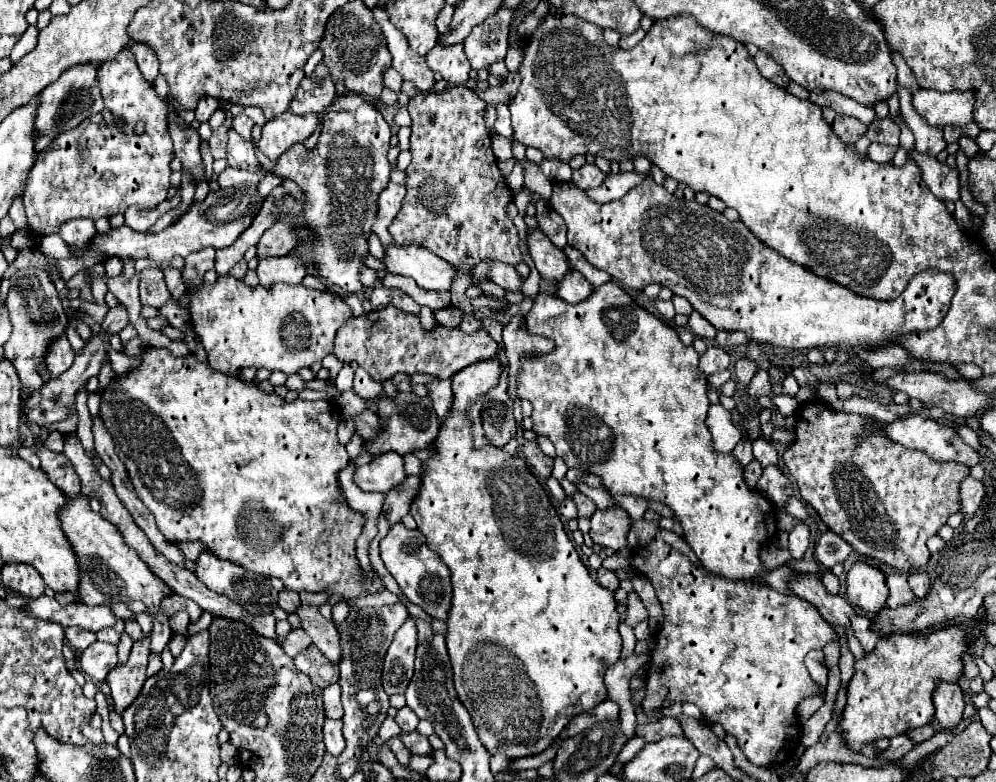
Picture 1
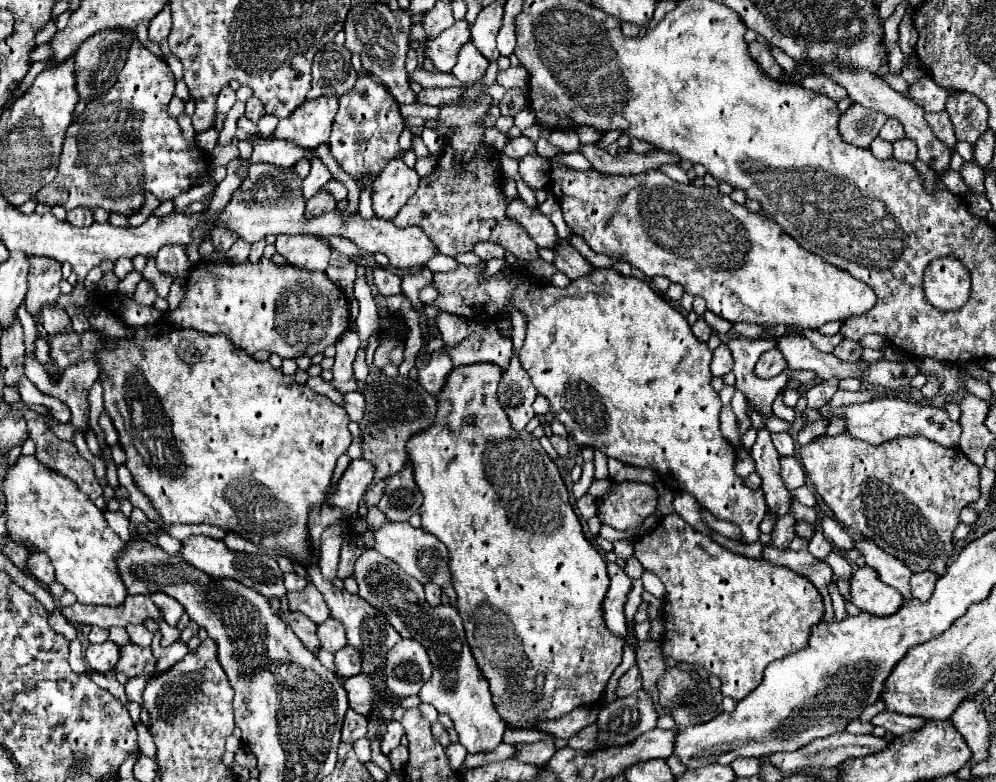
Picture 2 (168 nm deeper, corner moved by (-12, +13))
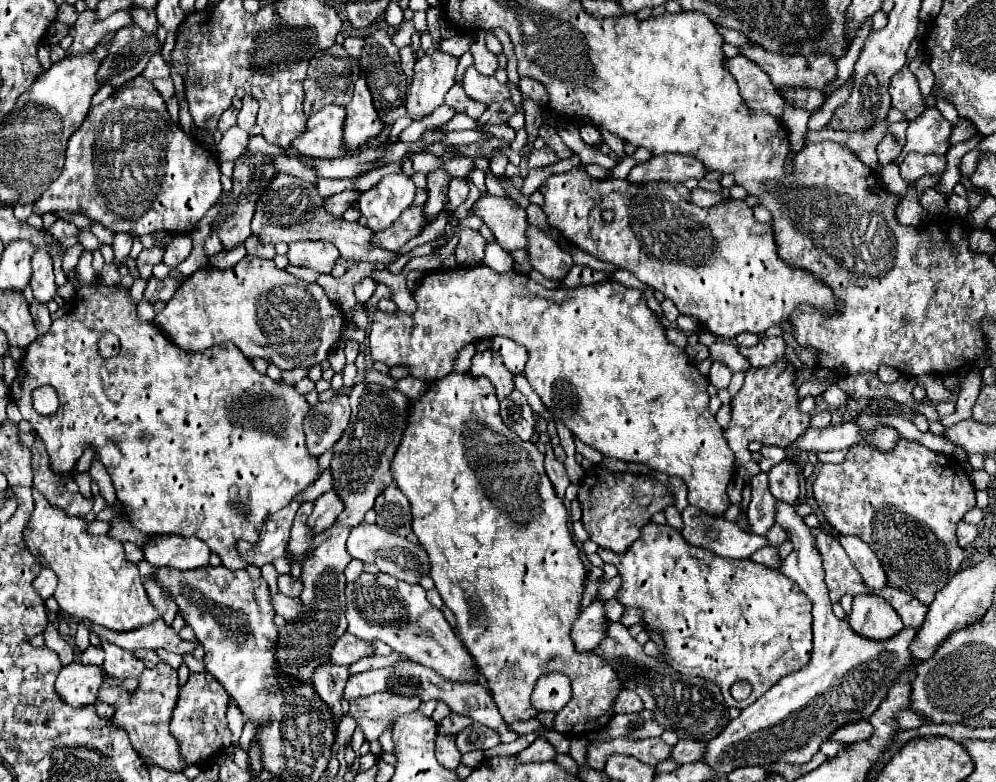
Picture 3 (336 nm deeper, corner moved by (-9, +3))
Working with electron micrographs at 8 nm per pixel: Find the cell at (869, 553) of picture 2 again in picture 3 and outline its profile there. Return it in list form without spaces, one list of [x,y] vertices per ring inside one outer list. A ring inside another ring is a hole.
[[[839,536],[839,542],[869,588],[883,588],[887,584],[881,562],[873,554],[869,544],[865,544],[861,538],[855,536]]]

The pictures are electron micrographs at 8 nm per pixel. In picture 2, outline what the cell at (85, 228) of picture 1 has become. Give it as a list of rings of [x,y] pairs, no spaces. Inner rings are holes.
[[[76,208],[76,210],[70,210],[66,220],[72,224],[72,226],[90,226],[94,222],[94,216],[92,216],[92,210],[90,208]]]

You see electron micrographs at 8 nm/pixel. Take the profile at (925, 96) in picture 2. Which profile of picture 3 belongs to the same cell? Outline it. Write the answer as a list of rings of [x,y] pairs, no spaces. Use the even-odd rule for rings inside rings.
[[[907,66],[891,78],[889,94],[893,100],[893,108],[897,108],[901,112],[907,112],[909,108],[913,108],[915,104],[919,104],[923,100],[921,92],[919,92],[919,84]]]

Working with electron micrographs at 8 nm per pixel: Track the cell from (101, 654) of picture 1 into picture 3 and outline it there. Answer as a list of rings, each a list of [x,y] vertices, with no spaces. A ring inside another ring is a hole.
[[[73,662],[61,668],[55,682],[55,692],[73,708],[91,706],[97,702],[97,692],[103,684],[103,678],[105,674],[101,672],[101,668]]]

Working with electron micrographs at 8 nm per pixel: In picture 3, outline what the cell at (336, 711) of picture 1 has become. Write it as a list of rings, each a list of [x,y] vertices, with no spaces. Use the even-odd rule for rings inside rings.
[[[381,692],[365,698],[351,700],[349,714],[357,720],[357,726],[365,732],[365,740],[377,740],[381,732],[405,712],[415,712],[421,704],[417,696],[401,696],[393,692]]]

